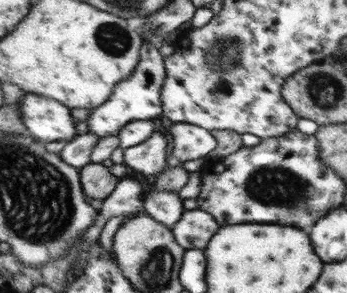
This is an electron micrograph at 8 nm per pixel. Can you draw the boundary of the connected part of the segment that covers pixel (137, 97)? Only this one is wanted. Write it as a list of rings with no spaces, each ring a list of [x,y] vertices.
[[[145,42],[141,48],[141,63],[138,64],[137,71],[117,85],[108,102],[91,111],[86,120],[88,132],[106,138],[120,135],[122,128],[138,120],[158,121],[163,115],[161,93],[166,77],[165,58],[160,54],[158,46]]]

